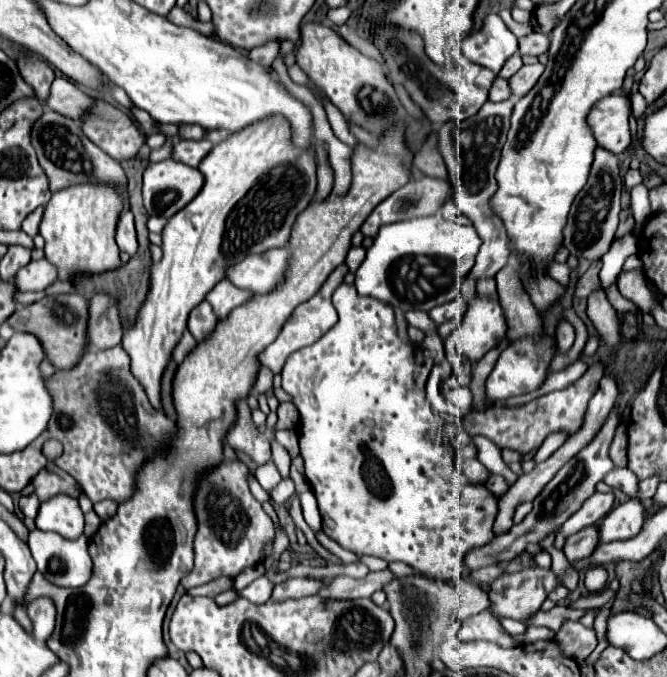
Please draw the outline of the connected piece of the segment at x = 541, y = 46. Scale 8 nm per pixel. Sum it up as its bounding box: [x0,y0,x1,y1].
[519,32,549,56]

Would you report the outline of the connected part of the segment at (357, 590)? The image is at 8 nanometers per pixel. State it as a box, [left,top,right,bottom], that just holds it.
[319,570,395,600]

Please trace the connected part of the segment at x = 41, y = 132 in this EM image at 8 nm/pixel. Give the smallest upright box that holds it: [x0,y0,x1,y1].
[31,108,129,208]

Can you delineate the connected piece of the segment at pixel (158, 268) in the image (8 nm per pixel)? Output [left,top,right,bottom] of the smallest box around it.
[123,116,317,412]

